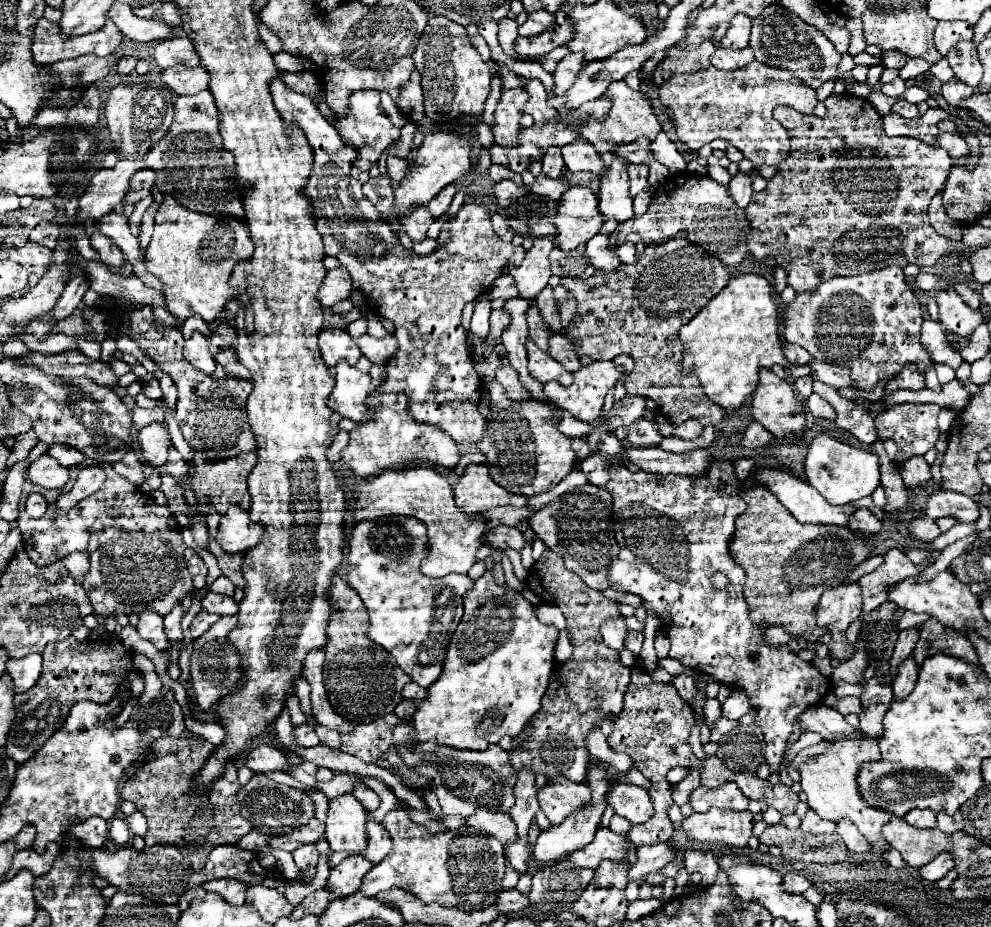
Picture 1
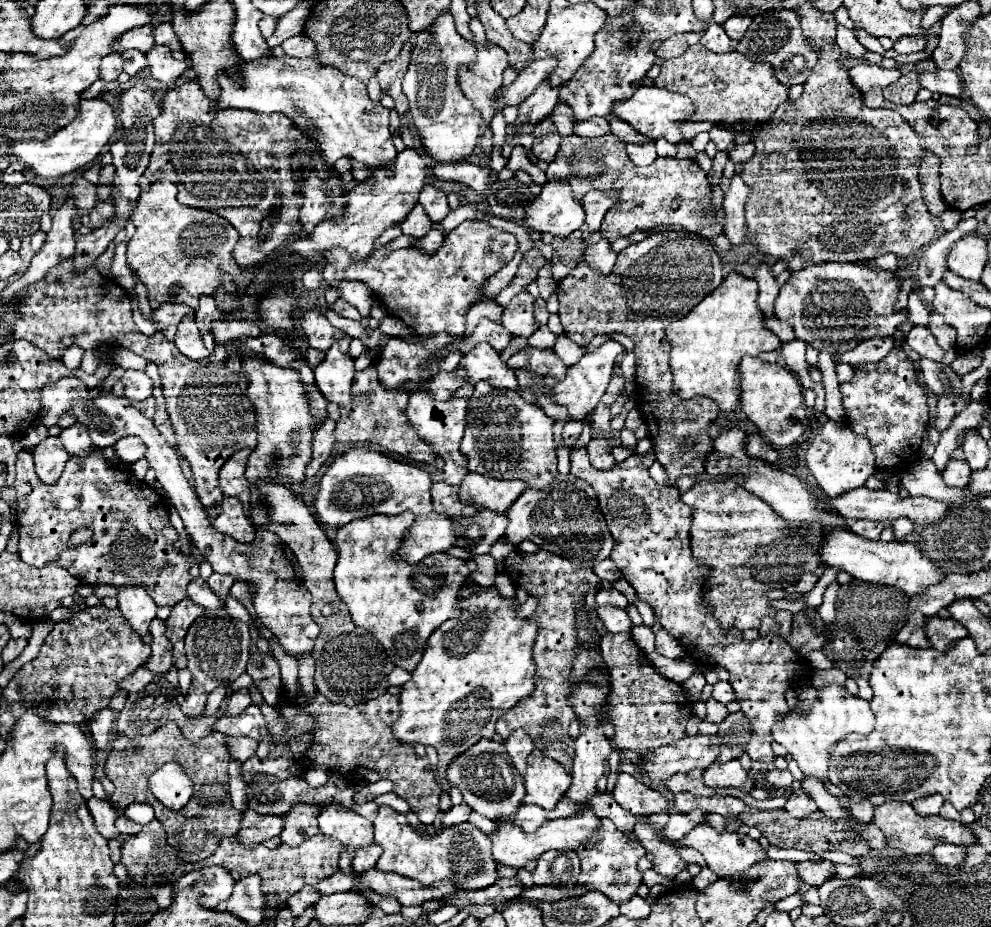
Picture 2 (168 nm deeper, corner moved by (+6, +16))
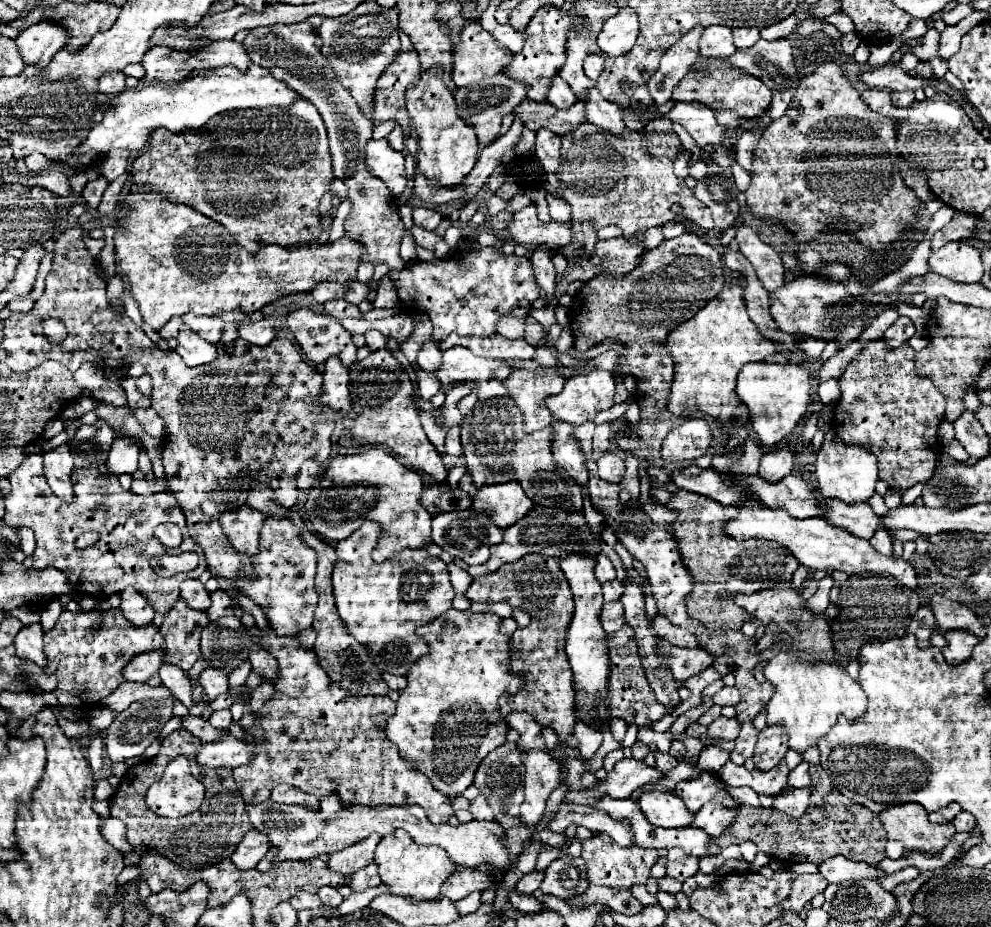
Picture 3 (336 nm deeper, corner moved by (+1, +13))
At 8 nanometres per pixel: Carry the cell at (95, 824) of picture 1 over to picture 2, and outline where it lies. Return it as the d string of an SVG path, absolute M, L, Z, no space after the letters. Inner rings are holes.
M90 798L88 800L88 810L90 810L90 814L94 818L94 824L98 826L100 834L104 838L112 840L112 838L118 838L120 836L120 832L114 826L116 812L114 812L112 806L108 806L106 800L102 800L102 798Z

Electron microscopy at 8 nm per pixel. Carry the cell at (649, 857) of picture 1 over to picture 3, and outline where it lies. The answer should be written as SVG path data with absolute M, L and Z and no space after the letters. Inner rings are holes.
M707 803L705 807L701 807L701 811L695 813L695 819L691 825L707 831L711 837L717 837L723 833L727 825L733 823L735 815L737 815L737 807L729 809L719 803Z

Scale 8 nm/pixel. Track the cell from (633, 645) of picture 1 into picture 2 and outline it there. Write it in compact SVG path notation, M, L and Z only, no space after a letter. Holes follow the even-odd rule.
M610 604L598 606L598 616L600 616L600 620L604 622L606 630L612 632L612 634L630 632L630 628L632 628L632 622L630 622L626 610L622 610L622 608L618 608L618 606L610 606Z

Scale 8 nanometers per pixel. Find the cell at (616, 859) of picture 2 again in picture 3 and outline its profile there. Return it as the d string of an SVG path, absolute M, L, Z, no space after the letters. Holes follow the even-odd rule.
M593 833L591 839L583 841L583 855L581 855L587 863L597 863L593 865L595 869L591 873L595 873L595 881L603 881L609 879L605 885L615 887L615 889L631 889L633 885L643 885L649 879L649 871L653 867L653 861L659 859L657 851L653 849L639 849L639 847L621 847L617 845L609 835L601 835L601 833Z

